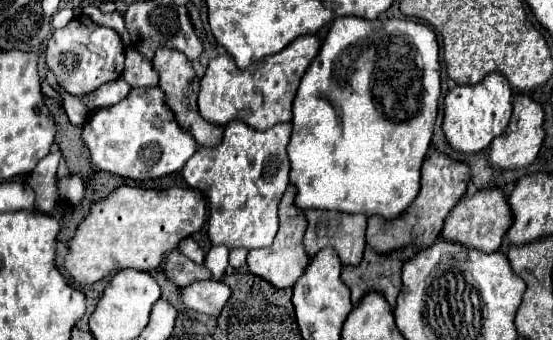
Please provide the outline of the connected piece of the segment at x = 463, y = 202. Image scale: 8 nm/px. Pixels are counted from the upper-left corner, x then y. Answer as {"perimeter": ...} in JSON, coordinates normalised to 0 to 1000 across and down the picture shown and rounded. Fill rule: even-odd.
{"perimeter":[[[873,553],[863,559],[855,576],[837,576],[819,618],[812,624],[797,700],[816,706],[816,712],[830,712],[837,724],[848,729],[866,729],[873,741],[899,741],[910,718],[913,682],[920,676],[920,647],[928,647],[928,635],[920,635],[920,594],[917,576],[910,571],[906,553]]]}

